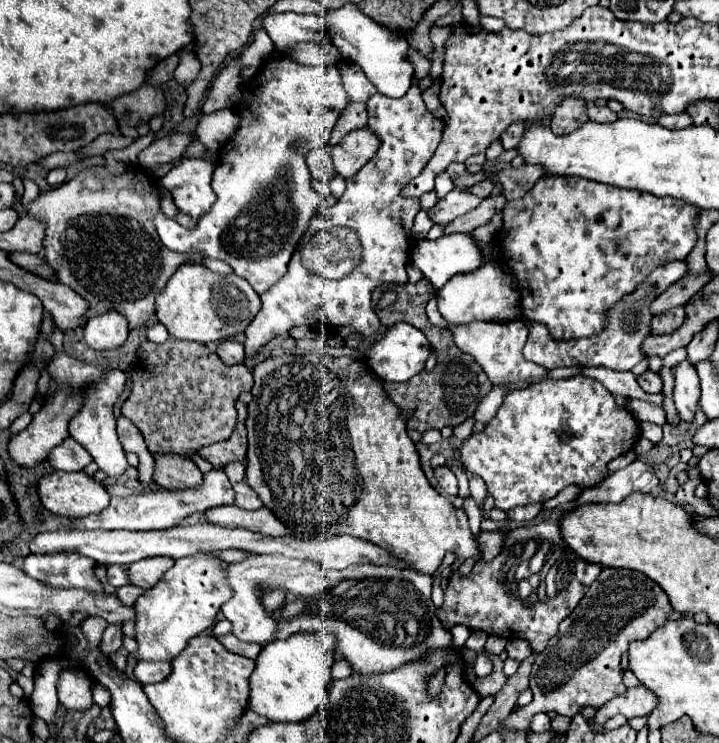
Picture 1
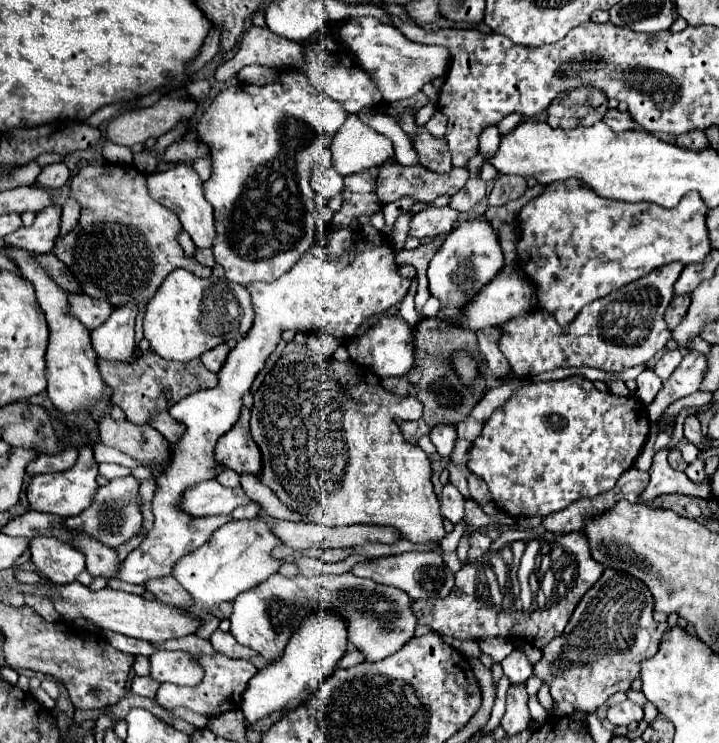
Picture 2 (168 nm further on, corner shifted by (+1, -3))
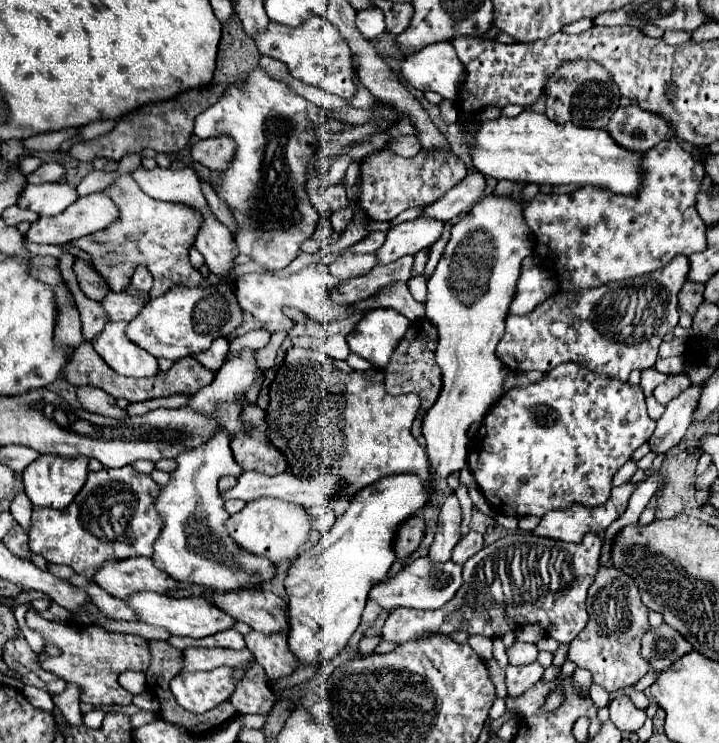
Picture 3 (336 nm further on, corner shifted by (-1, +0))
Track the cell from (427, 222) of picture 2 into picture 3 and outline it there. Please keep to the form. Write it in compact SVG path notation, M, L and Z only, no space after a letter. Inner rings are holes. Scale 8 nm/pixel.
M415 219L395 225L387 231L387 241L377 251L379 265L389 265L405 255L415 255L417 251L431 247L443 233L443 223L435 219Z

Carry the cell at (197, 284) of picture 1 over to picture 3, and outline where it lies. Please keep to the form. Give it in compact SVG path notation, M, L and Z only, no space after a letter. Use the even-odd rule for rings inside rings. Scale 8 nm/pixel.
M225 283L211 285L207 289L199 287L173 287L163 297L151 299L145 309L127 325L127 339L153 357L165 357L179 361L187 355L209 349L217 337L231 335L243 319L243 311L237 303L235 291Z

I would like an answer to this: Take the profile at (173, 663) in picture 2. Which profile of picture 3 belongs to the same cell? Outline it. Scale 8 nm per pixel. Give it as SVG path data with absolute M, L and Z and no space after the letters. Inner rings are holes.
M185 649L183 651L183 671L211 671L223 665L229 667L251 667L255 657L249 649Z

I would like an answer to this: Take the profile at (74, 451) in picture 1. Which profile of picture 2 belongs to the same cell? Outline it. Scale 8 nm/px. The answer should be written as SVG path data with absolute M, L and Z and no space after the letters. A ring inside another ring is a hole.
M65 448L59 450L57 454L39 454L29 466L29 474L47 474L47 472L63 472L69 470L77 462L77 450L75 448Z

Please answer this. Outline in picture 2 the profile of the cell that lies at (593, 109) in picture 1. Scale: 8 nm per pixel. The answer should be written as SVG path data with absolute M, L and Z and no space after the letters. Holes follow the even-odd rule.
M613 108L607 110L607 114L603 116L603 122L605 122L613 132L631 130L631 126L633 126L633 120L631 120L629 112L619 112L619 110L613 110Z

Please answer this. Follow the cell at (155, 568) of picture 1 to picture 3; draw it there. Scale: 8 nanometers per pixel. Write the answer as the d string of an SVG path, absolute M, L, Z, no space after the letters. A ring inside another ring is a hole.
M267 589L237 591L237 593L215 593L209 597L211 603L233 615L237 621L247 623L259 633L287 633L287 603Z

